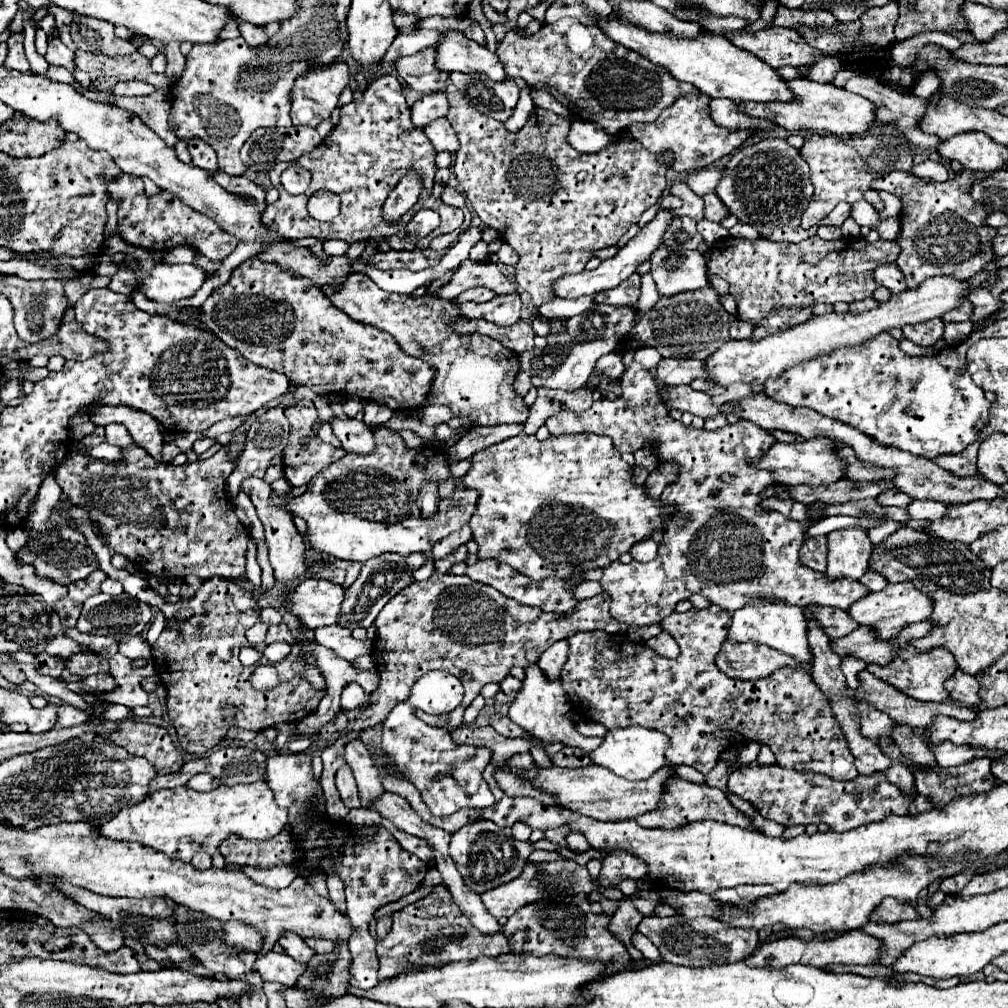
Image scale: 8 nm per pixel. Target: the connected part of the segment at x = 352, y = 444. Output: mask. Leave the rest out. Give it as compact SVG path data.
M334 418L332 420L332 428L336 438L342 442L342 448L346 452L354 452L354 454L368 454L370 450L374 450L374 434L372 430L358 420L340 420Z

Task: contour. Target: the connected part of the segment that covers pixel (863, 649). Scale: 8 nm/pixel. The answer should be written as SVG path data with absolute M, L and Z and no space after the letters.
M928 620L914 622L914 624L904 626L900 630L900 634L890 640L882 640L882 638L878 638L878 634L872 628L860 626L852 634L834 640L832 650L840 656L856 656L868 664L876 662L876 664L884 666L884 664L892 662L892 658L896 658L896 654L900 650L910 646L912 640L928 636L932 632L932 626L934 626L934 622L928 622Z

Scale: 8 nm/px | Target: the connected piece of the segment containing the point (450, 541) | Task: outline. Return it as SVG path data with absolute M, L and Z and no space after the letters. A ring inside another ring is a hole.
M464 526L462 530L452 532L450 536L442 538L440 542L436 542L436 548L432 548L432 556L434 556L434 560L440 560L440 558L450 556L460 544L466 544L470 538L472 538L472 530L470 530L470 526Z

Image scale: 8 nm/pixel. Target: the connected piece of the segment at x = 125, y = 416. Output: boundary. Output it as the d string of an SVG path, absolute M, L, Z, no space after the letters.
M100 406L94 410L90 420L102 426L110 422L124 424L138 446L142 446L156 460L162 460L160 450L164 442L164 428L150 414L130 410L130 406Z

